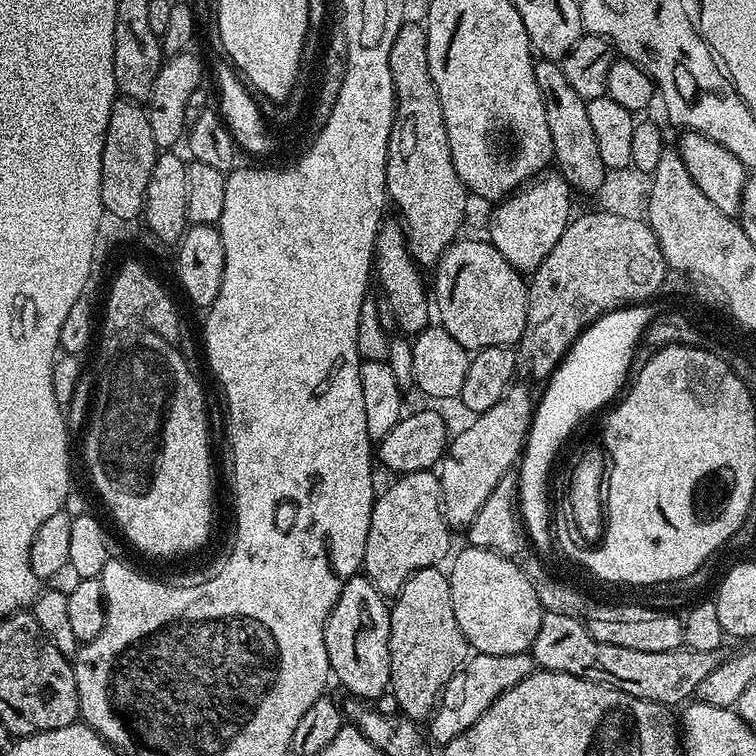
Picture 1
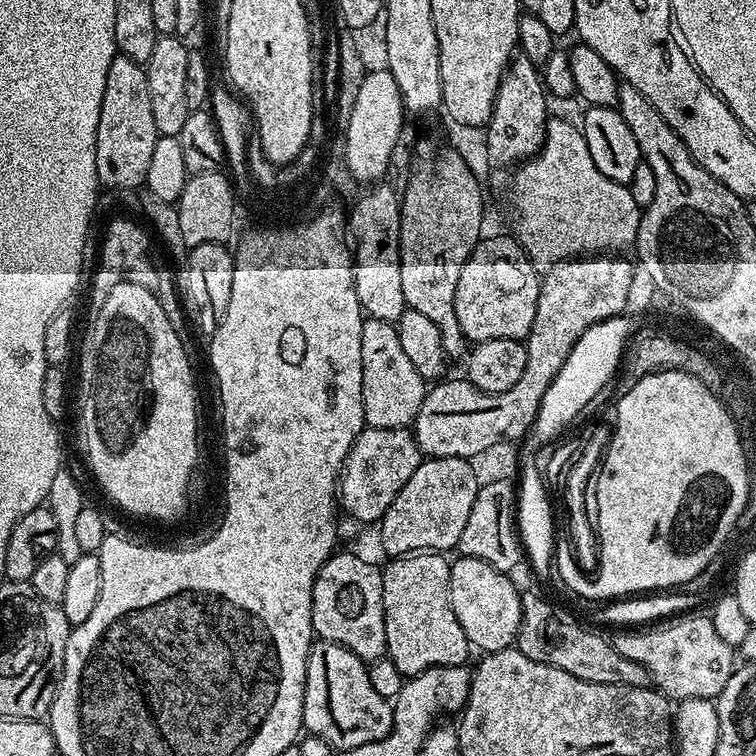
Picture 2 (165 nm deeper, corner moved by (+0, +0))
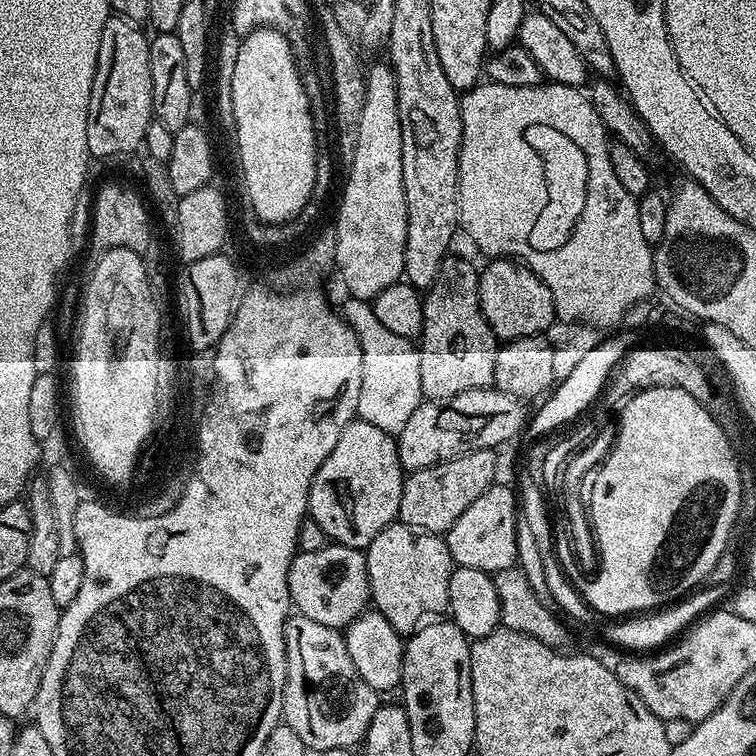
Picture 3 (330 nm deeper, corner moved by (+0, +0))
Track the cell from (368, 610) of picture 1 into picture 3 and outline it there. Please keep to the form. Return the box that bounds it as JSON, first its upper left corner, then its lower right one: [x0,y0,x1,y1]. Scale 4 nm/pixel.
[288,542,372,630]

